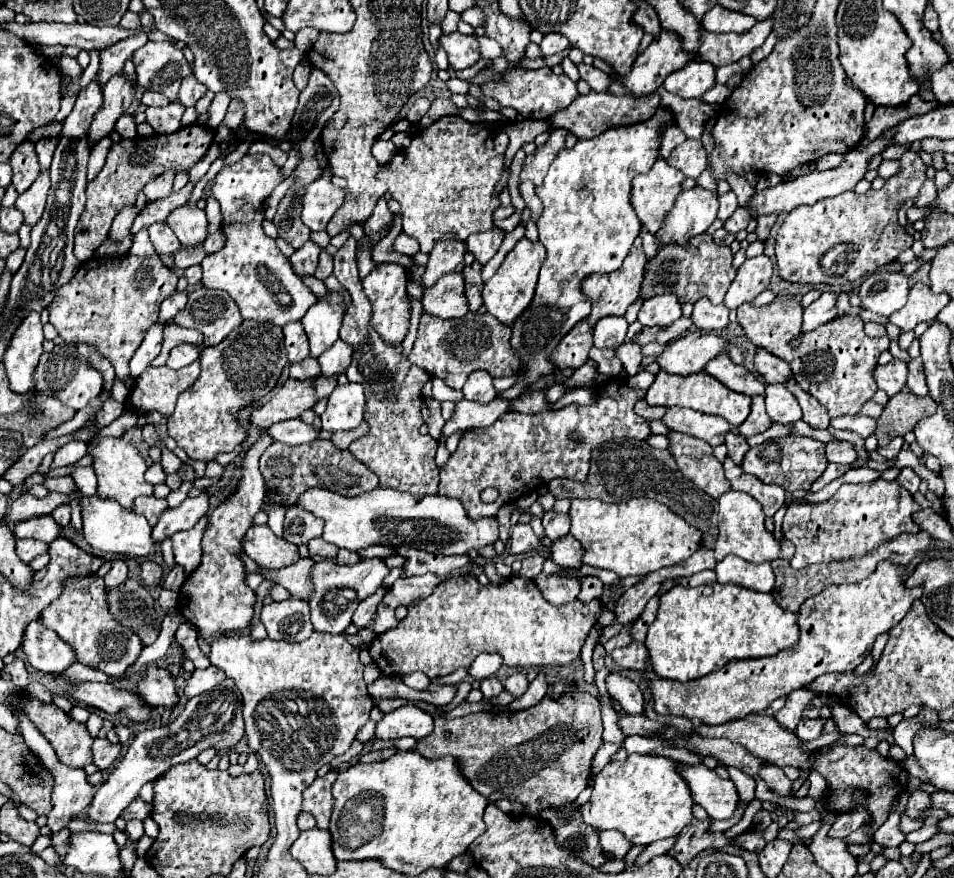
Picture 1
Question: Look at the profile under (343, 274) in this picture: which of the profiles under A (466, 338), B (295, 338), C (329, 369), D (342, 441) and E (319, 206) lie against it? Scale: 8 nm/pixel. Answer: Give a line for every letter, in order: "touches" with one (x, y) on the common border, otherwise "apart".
A: touches (419, 366)
B: apart
C: touches (351, 351)
D: touches (360, 436)
E: apart

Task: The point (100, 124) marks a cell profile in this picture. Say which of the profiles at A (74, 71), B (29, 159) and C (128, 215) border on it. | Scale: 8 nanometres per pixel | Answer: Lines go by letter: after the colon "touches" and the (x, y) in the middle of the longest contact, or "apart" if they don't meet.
A: apart
B: apart
C: apart

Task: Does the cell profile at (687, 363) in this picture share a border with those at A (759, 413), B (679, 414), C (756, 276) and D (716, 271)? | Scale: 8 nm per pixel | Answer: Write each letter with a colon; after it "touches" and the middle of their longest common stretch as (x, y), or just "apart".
A: apart
B: apart
C: apart
D: apart

